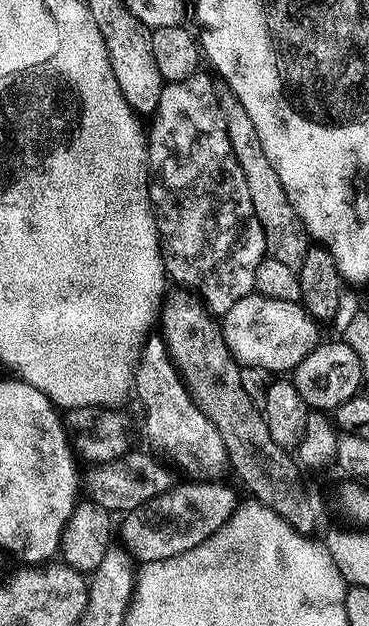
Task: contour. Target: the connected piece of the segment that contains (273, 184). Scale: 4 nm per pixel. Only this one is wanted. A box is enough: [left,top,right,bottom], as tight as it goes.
[222,95,308,270]

